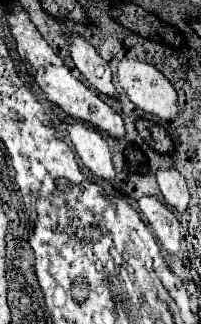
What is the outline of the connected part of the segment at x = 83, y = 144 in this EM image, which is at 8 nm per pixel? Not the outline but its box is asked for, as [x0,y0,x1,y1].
[68,122,116,182]

